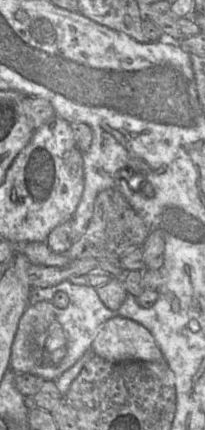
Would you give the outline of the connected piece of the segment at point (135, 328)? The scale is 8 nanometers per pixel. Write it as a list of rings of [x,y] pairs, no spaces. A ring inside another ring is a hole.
[[[121,316],[112,317],[104,323],[90,350],[93,355],[110,362],[164,360],[152,333],[135,320]]]

